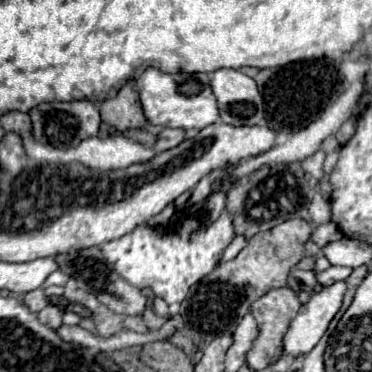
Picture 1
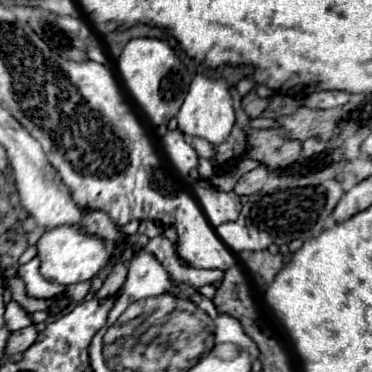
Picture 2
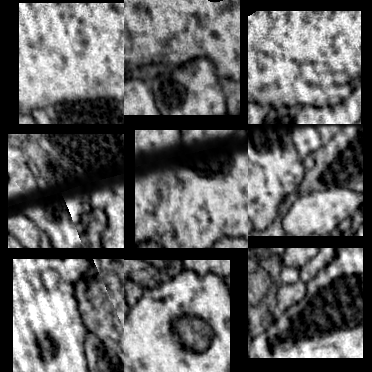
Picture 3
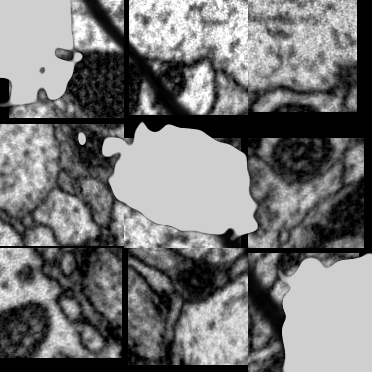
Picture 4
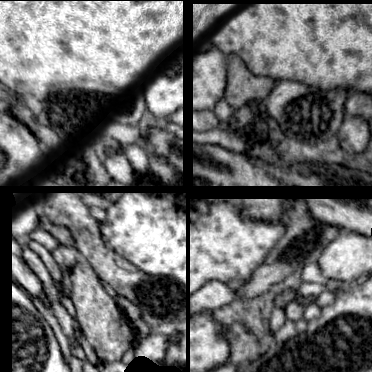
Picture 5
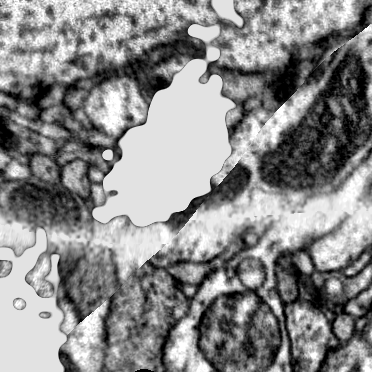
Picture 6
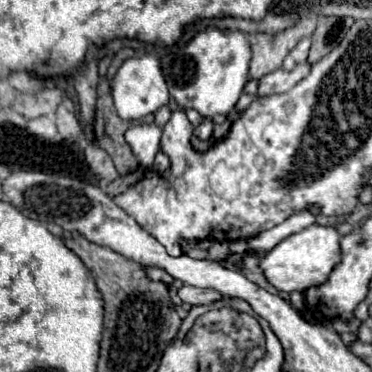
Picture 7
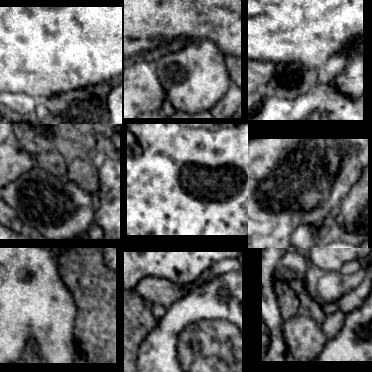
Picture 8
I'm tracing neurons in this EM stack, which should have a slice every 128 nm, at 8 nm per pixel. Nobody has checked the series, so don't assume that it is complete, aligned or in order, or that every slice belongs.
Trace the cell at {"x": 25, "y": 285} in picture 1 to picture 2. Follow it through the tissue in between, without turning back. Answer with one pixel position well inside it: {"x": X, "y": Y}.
{"x": 66, "y": 261}

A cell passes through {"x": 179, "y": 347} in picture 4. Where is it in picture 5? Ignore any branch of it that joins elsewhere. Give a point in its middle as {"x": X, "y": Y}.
{"x": 198, "y": 348}

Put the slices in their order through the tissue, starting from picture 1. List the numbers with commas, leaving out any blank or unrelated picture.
1, 5, 4, 3, 8, 6, 2, 7

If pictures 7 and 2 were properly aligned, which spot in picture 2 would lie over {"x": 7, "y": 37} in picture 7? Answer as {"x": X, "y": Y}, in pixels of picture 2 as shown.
{"x": 351, "y": 54}

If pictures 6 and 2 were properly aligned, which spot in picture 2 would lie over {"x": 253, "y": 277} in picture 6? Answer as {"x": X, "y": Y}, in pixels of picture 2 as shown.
{"x": 144, "y": 283}

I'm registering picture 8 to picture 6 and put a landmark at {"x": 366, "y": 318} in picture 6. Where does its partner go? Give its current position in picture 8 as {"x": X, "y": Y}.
{"x": 368, "y": 320}

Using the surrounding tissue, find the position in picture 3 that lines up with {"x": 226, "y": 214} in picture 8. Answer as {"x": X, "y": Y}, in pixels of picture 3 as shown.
{"x": 225, "y": 197}

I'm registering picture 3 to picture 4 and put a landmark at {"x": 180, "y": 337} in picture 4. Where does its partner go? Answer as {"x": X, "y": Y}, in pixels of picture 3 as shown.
{"x": 132, "y": 342}

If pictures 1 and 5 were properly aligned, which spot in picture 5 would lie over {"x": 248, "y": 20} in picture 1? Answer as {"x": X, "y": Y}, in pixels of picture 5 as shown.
{"x": 141, "y": 37}

